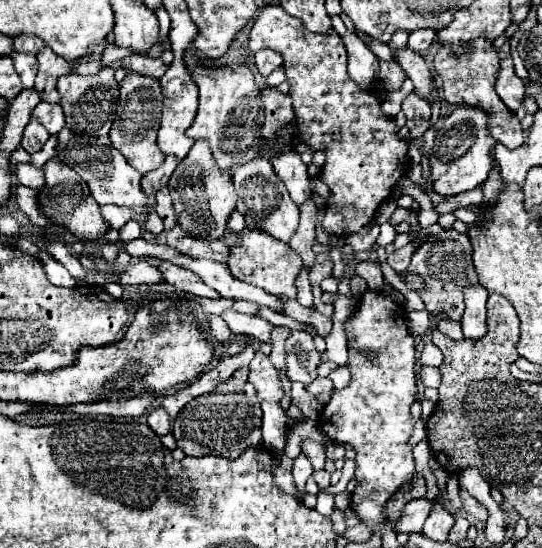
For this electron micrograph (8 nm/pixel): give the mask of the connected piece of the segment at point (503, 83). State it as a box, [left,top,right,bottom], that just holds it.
[495,58,525,110]

